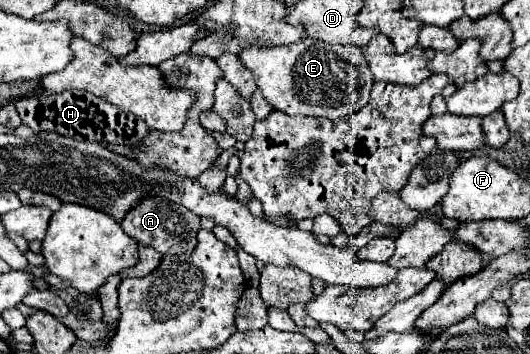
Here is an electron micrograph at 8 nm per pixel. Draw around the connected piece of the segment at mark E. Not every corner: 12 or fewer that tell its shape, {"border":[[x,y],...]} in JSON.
{"border":[[301,39],[239,59],[287,115],[339,119],[373,87],[363,51]]}

